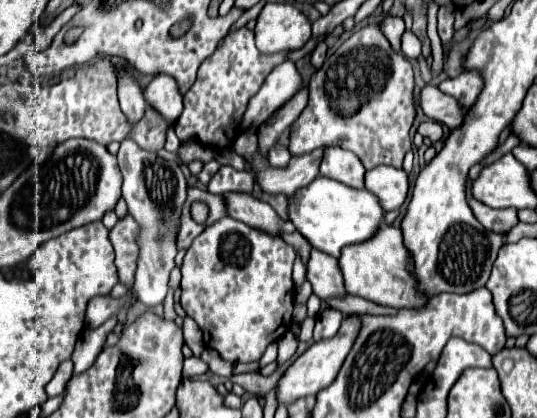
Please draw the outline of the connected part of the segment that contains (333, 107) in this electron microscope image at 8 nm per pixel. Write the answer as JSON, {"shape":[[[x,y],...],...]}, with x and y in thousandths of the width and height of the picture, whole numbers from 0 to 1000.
{"shape":[[[696,55],[663,74],[581,179],[574,251],[544,294],[544,371],[629,347],[663,366],[682,404],[700,395],[749,400],[756,361],[767,356],[764,304],[775,280],[771,170],[752,132],[730,122],[708,65],[711,55]]]}

